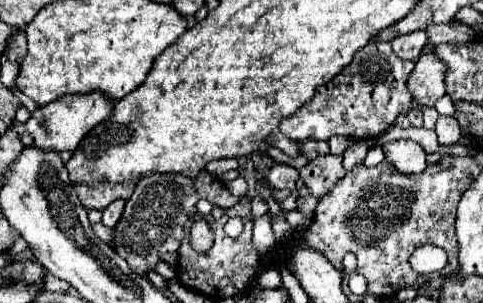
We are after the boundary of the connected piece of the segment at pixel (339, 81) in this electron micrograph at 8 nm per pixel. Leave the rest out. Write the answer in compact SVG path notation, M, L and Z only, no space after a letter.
M370 40L340 74L316 90L312 100L300 106L292 116L282 118L280 132L290 140L328 140L332 134L346 138L378 138L394 124L400 112L412 106L406 80L414 64L416 60L400 60L392 52L390 42Z

